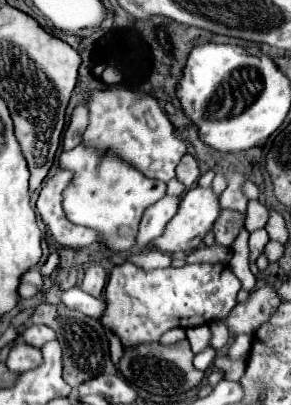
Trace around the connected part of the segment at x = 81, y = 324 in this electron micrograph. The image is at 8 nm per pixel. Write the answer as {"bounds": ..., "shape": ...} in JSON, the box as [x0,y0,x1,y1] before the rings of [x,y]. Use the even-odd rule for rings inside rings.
{"bounds":[18,303,118,387],"shape":[[[42,303],[34,309],[34,313],[30,315],[30,319],[26,323],[18,328],[18,335],[22,334],[26,326],[30,326],[32,323],[44,324],[48,327],[52,327],[58,335],[58,341],[62,345],[62,363],[64,363],[64,381],[70,385],[70,387],[78,387],[82,385],[84,381],[88,379],[94,379],[98,375],[114,375],[118,369],[116,365],[112,363],[110,359],[110,349],[108,349],[108,337],[100,325],[98,319],[92,319],[92,317],[86,317],[78,311],[70,311],[66,307],[60,305],[48,305],[48,303]]]}

